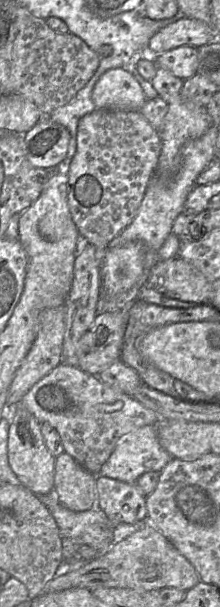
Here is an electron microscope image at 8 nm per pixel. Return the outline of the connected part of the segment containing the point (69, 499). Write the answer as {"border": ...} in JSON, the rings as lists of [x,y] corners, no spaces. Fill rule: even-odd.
{"border":[[[66,452],[55,458],[54,490],[59,502],[71,511],[83,512],[97,506],[96,477]]]}

